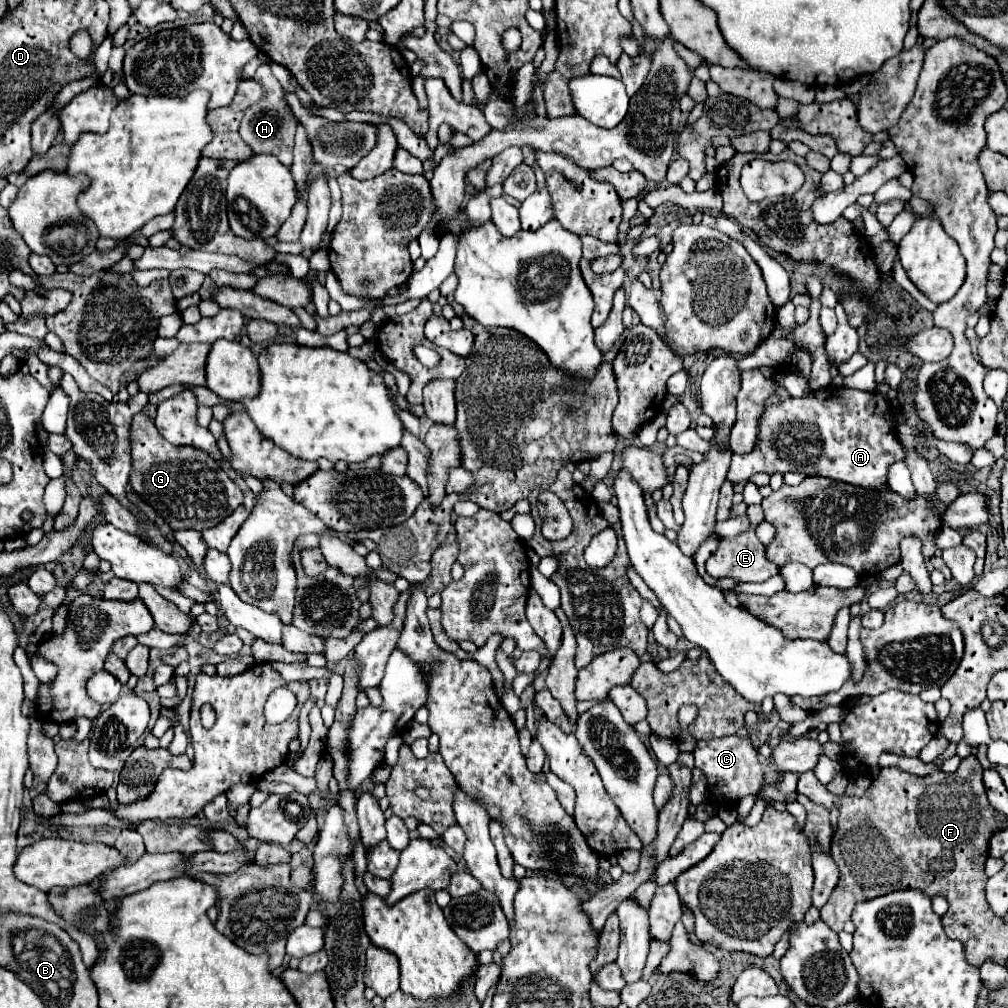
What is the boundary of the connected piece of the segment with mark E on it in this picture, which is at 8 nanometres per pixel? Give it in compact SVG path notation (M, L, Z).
M748 505L747 515L748 519L750 519L750 531L748 531L748 533L742 533L742 535L738 535L738 537L732 537L732 539L720 539L718 551L706 561L706 571L708 571L708 575L712 575L712 577L716 577L716 579L734 577L734 579L738 579L738 581L742 581L742 583L746 583L746 581L760 583L760 581L766 581L768 577L772 577L772 575L776 575L776 573L780 571L780 567L766 557L766 547L764 547L764 545L758 541L758 537L756 537L756 527L759 522L764 520L761 505Z

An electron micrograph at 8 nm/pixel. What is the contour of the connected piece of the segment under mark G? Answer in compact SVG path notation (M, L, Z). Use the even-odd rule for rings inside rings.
M148 403L144 411L134 415L130 425L130 445L132 445L132 473L130 485L134 493L140 495L172 529L210 529L222 519L234 513L242 503L240 487L228 477L216 461L194 447L174 447L168 443L154 425L156 405Z

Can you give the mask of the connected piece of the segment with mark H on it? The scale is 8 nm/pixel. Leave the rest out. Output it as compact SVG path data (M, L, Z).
M260 65L260 67L256 69L254 79L264 85L268 97L262 99L262 103L250 107L250 109L244 113L244 119L242 119L242 123L240 123L240 135L242 135L242 139L254 149L254 153L272 153L272 155L276 155L286 167L290 167L290 163L292 163L292 147L294 147L294 133L296 133L296 127L298 127L298 119L294 117L294 113L290 111L288 103L284 101L282 85L280 85L278 79L272 75L272 71L270 71L268 65Z

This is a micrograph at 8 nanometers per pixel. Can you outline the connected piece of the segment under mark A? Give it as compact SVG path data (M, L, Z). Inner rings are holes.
M830 385L818 393L810 391L806 397L788 397L764 409L758 429L758 445L746 455L732 455L728 469L732 483L748 481L754 473L798 471L810 477L818 475L868 489L884 489L888 485L888 465L902 459L890 405L878 393Z

